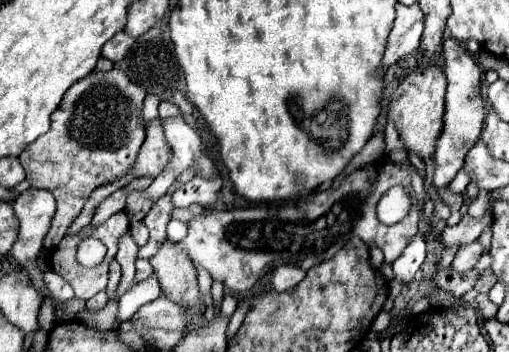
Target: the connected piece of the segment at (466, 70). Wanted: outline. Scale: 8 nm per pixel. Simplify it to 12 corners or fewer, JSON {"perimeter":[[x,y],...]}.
{"perimeter":[[446,38],[446,114],[433,154],[448,186],[478,142],[485,71]]}

